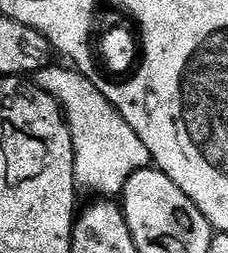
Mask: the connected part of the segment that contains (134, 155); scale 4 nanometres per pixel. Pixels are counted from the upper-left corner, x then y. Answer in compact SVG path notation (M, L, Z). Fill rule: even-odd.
M52 65L33 77L34 86L52 95L67 118L73 137L73 173L76 188L92 191L95 197L122 196L125 185L134 175L146 172L152 166L145 141L133 133L129 121L105 96L99 92L94 79L82 75L70 66ZM68 67L68 68L67 68Z

